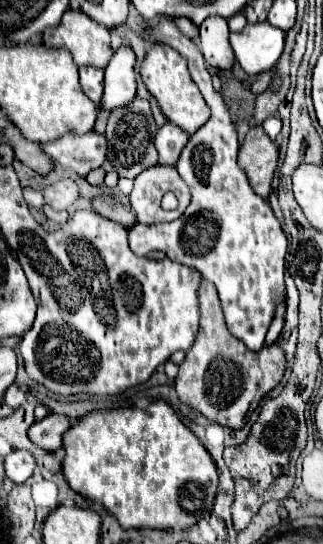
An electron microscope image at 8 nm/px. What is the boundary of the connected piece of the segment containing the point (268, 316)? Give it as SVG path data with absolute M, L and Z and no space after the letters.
M161 20L157 26L145 26L143 28L143 40L149 44L167 44L175 48L187 62L189 62L189 72L195 84L199 86L205 102L209 104L211 116L209 120L189 138L187 146L181 152L181 158L177 162L179 176L191 190L191 204L173 222L165 224L135 224L129 232L129 244L137 256L151 256L155 252L161 252L165 258L185 264L189 268L199 270L207 280L211 280L219 292L219 300L225 312L227 328L229 332L239 338L249 350L261 350L265 346L265 334L275 318L277 308L285 302L285 254L287 254L287 238L281 230L279 220L275 218L271 206L267 200L257 196L247 182L245 172L237 164L237 154L239 154L239 142L237 142L237 132L235 126L229 118L229 110L225 102L221 100L221 94L213 88L211 84L211 74L207 72L205 58L201 56L199 48L195 46L193 40L183 36L177 26L171 20Z

